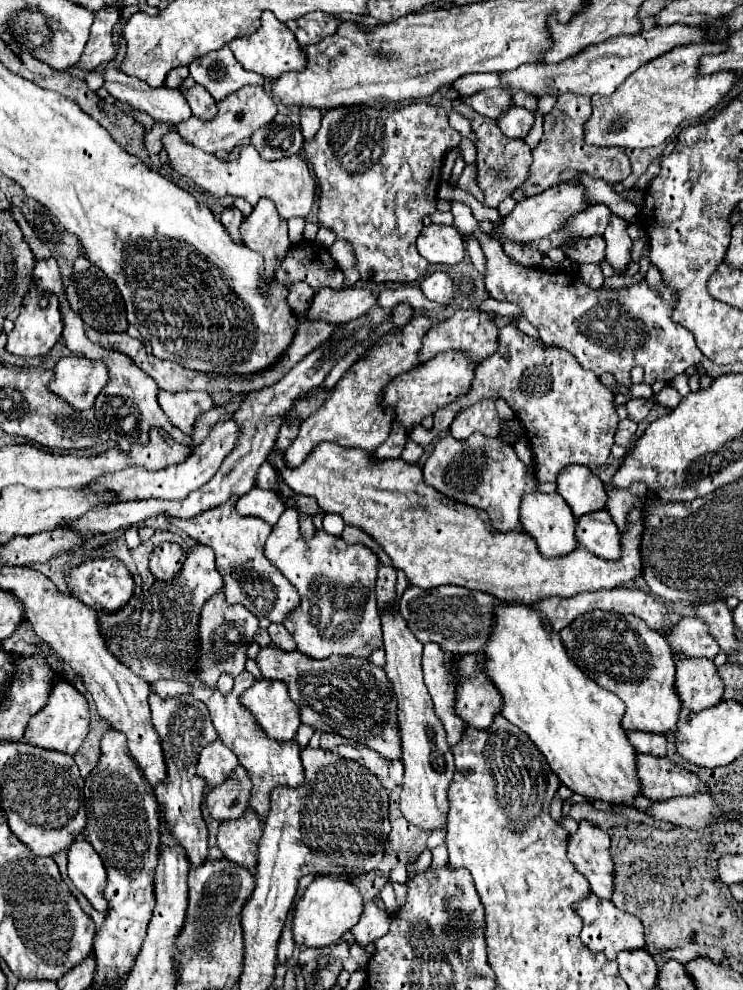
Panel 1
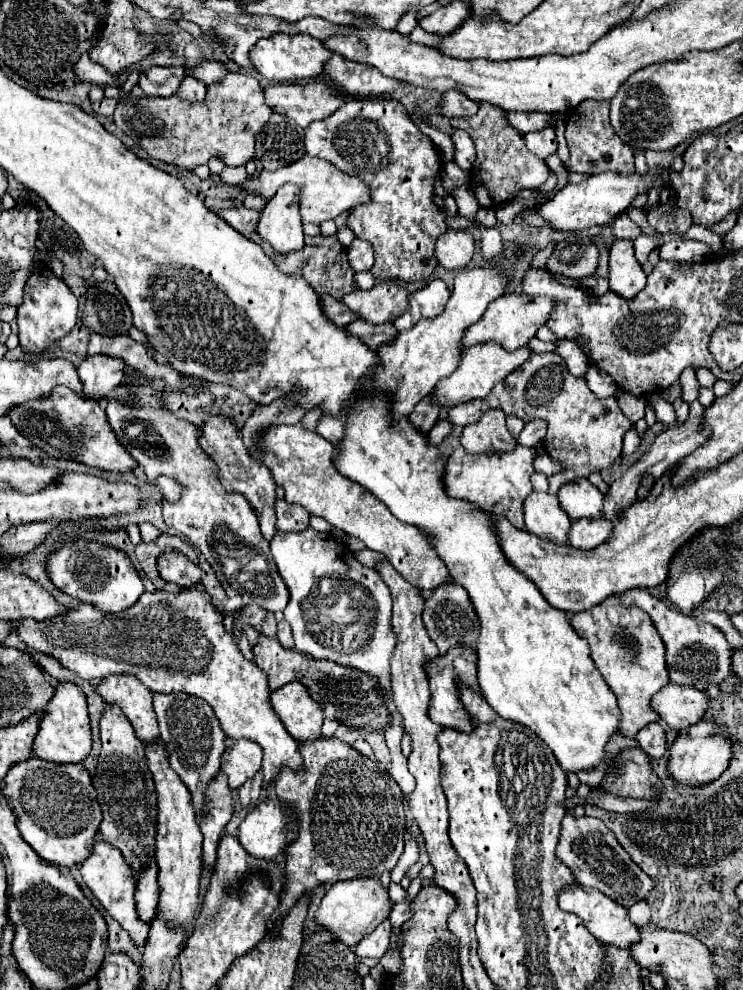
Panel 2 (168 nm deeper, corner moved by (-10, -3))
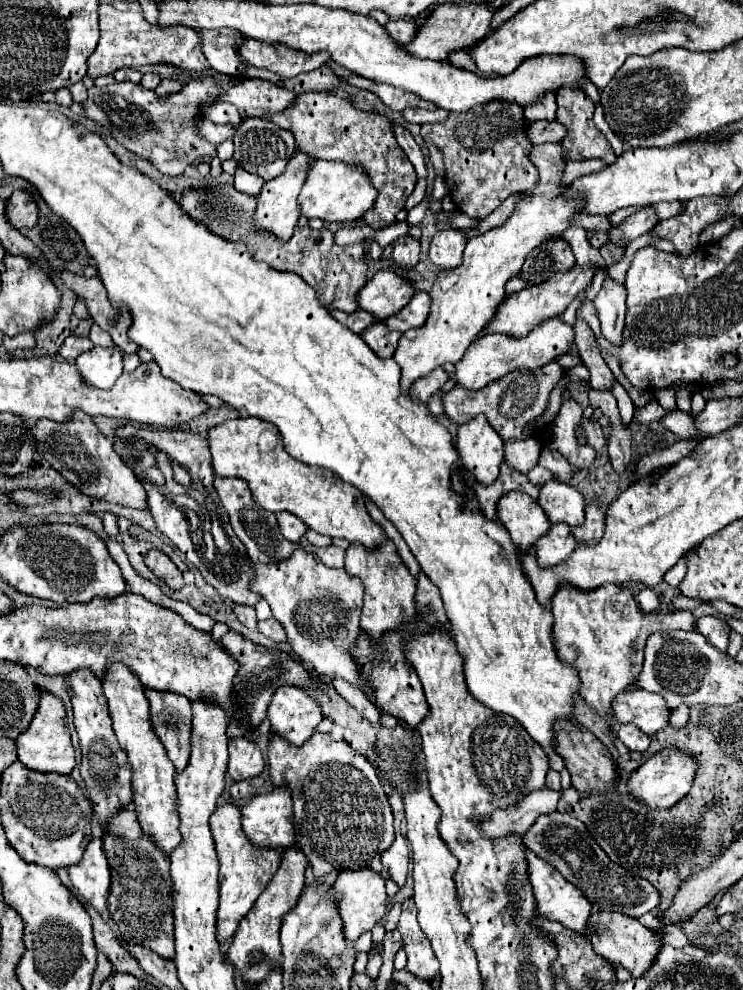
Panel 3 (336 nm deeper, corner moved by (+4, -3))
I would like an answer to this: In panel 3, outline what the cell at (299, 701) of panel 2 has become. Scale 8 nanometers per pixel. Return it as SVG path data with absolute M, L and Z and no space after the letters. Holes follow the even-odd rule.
M280 686L268 706L272 732L298 748L314 734L322 718L320 706L296 686Z

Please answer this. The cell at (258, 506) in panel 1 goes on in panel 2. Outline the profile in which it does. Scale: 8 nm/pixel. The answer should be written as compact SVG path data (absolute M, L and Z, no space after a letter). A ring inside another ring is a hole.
M284 500L276 502L276 518L282 532L302 532L310 526L308 512L298 504L284 504Z

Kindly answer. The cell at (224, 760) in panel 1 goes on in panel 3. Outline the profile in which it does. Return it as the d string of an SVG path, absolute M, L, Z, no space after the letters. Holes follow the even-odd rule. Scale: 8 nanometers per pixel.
M244 736L228 742L228 754L228 776L234 780L246 780L264 770L264 758L258 746Z

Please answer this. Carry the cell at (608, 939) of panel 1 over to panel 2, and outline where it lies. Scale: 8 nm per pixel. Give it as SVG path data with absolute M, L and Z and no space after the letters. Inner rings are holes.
M578 884L566 886L558 892L558 906L564 912L572 912L576 916L582 918L584 926L588 928L588 932L602 944L612 944L616 948L628 948L628 944L634 944L636 940L640 940L640 930L638 926L634 926L628 920L628 910L622 908L620 904L616 904L614 900L610 900L608 896L604 896L602 892L594 890L594 888L582 888Z

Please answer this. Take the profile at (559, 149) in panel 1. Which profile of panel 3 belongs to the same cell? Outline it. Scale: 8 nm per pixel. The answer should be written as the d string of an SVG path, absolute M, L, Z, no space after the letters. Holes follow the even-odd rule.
M574 88L558 90L556 92L556 102L558 102L556 120L562 126L566 126L566 138L560 140L566 160L568 162L578 162L578 160L586 160L586 158L600 158L606 164L614 164L616 154L614 154L612 146L608 146L606 136L592 122L592 114L594 114L594 108L596 108L594 102L582 90L574 90Z

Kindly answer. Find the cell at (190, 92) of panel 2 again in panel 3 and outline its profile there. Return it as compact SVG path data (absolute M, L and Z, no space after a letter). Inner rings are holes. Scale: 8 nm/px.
M164 78L162 82L160 82L160 86L154 90L158 96L172 96L172 94L176 94L176 92L180 92L180 88L182 88L182 84L178 82L178 80L170 80L170 78Z

